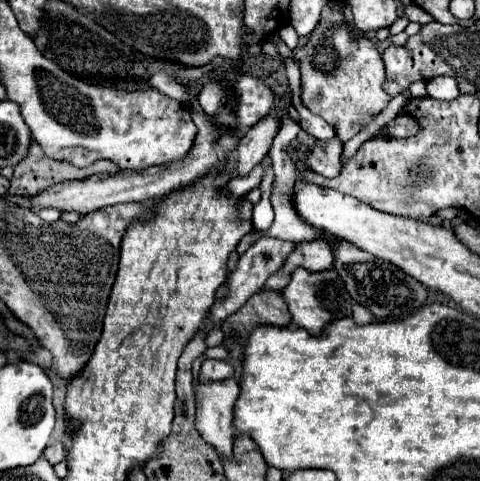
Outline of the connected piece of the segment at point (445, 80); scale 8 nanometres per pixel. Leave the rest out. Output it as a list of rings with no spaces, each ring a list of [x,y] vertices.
[[[436,77],[436,79],[430,79],[426,83],[426,89],[428,89],[428,95],[434,97],[434,99],[440,99],[440,101],[450,101],[450,99],[456,99],[460,95],[458,91],[458,85],[452,77]]]

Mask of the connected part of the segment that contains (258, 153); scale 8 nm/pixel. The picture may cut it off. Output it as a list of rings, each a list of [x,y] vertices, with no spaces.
[[[274,113],[274,117],[264,117],[258,121],[254,127],[250,127],[244,135],[244,139],[238,145],[238,163],[236,171],[240,177],[248,175],[268,153],[274,135],[278,133],[280,127],[280,117],[282,113]]]

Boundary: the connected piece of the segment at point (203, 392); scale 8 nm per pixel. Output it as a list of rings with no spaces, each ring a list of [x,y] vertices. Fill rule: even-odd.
[[[234,379],[200,383],[196,393],[196,429],[220,459],[232,459],[232,407],[238,397]]]

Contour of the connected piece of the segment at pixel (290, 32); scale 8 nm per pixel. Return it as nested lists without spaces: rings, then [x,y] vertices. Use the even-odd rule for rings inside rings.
[[[290,25],[280,29],[279,37],[286,43],[286,45],[288,45],[290,50],[296,49],[296,43],[298,43],[298,35],[296,35],[296,31],[294,31]]]

